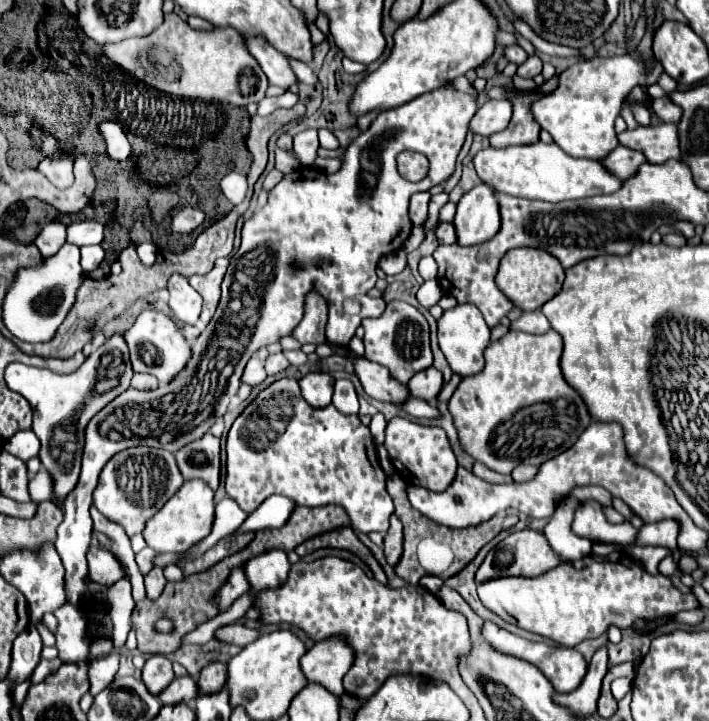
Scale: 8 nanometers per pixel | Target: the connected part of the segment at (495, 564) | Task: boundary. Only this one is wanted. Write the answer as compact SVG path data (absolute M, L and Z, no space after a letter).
M525 529L525 531L517 531L511 533L507 539L503 539L495 549L491 549L485 557L485 561L481 563L477 575L475 575L475 583L485 583L487 579L499 579L499 577L537 577L553 567L557 567L561 561L559 557L551 551L551 547L547 547L547 541L541 533Z

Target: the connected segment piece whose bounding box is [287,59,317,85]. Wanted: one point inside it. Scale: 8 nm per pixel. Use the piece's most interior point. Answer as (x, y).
(304, 73)

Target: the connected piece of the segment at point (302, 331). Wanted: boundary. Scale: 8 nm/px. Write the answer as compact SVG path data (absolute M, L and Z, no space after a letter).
M307 293L305 299L305 315L301 323L295 327L293 337L299 343L325 343L325 323L327 323L327 301L317 293Z

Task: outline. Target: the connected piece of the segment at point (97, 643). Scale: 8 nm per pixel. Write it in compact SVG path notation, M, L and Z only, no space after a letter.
M95 639L93 643L91 643L91 659L97 659L99 655L103 655L103 653L109 653L111 651L111 647L113 647L113 641L111 639Z

